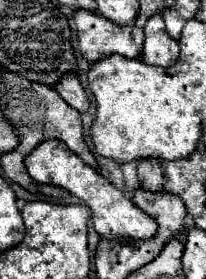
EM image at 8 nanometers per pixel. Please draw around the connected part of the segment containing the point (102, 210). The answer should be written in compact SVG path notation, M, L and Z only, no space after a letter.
M47 140L45 144L37 146L27 158L25 166L29 176L39 184L53 184L59 186L77 198L81 198L91 214L93 214L93 226L99 236L105 238L119 238L119 240L149 240L157 234L157 222L149 218L143 210L139 210L121 190L117 190L107 178L103 178L99 172L89 168L77 154L73 154L63 142Z

